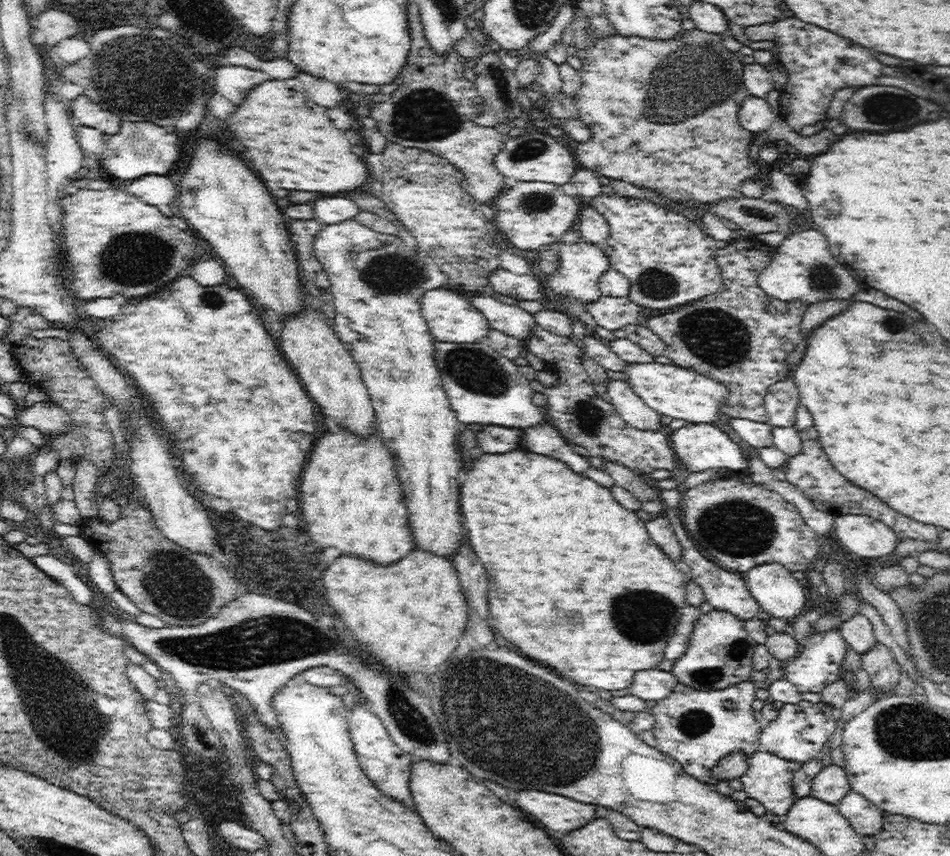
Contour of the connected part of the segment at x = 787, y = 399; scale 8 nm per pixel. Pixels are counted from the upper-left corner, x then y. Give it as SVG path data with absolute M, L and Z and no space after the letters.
M793 378L776 382L765 394L765 409L772 426L794 427L796 407L800 404L798 387Z

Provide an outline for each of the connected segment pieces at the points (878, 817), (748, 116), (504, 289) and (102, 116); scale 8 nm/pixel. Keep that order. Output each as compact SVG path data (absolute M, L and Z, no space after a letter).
M852 788L837 804L837 809L844 815L844 818L850 821L854 830L860 835L874 836L882 830L886 812Z
M750 95L739 107L737 114L739 123L748 132L755 134L766 132L774 124L775 114L764 98Z
M498 268L494 271L490 278L488 278L488 283L490 283L496 292L499 294L504 294L506 296L511 296L520 300L542 300L542 284L534 271L530 274L514 274L509 270L504 270L503 268Z
M84 93L68 105L75 126L91 126L110 134L117 133L120 130L120 117L102 108L98 103L92 102L92 99Z

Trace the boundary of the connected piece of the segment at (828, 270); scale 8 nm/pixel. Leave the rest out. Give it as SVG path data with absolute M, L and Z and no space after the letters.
M811 232L792 233L785 237L785 240L777 246L771 261L759 274L757 281L768 296L787 303L799 300L810 305L834 298L850 300L856 292L860 292L860 284L842 264L836 262L824 234Z

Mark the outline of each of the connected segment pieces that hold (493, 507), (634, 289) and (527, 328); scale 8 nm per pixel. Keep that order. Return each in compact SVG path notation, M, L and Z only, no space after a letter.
M512 450L506 454L482 454L482 458L474 462L472 470L468 470L460 502L462 502L462 514L464 514L464 524L468 528L470 544L474 546L476 554L486 566L486 572L490 574L488 576L490 616L496 620L494 624L496 630L512 644L516 644L520 652L538 660L544 666L556 666L560 674L582 686L596 686L609 691L629 688L638 670L650 670L662 662L668 640L674 634L683 608L687 605L689 574L682 574L676 568L676 564L660 550L660 546L654 540L650 540L650 534L646 532L646 522L636 512L622 508L614 500L610 488L604 488L598 482L572 472L564 462L556 458Z
M605 190L592 198L592 207L606 217L610 227L608 240L600 247L607 255L612 268L623 274L630 283L628 297L632 302L646 308L662 309L699 301L714 295L723 285L720 267L716 260L716 241L705 232L703 226L689 220L682 213L675 213L662 206L656 206L643 198L624 198Z
M487 295L470 299L472 304L486 316L490 328L500 330L521 341L531 334L532 326L535 324L534 315L519 305L504 304L496 297Z

